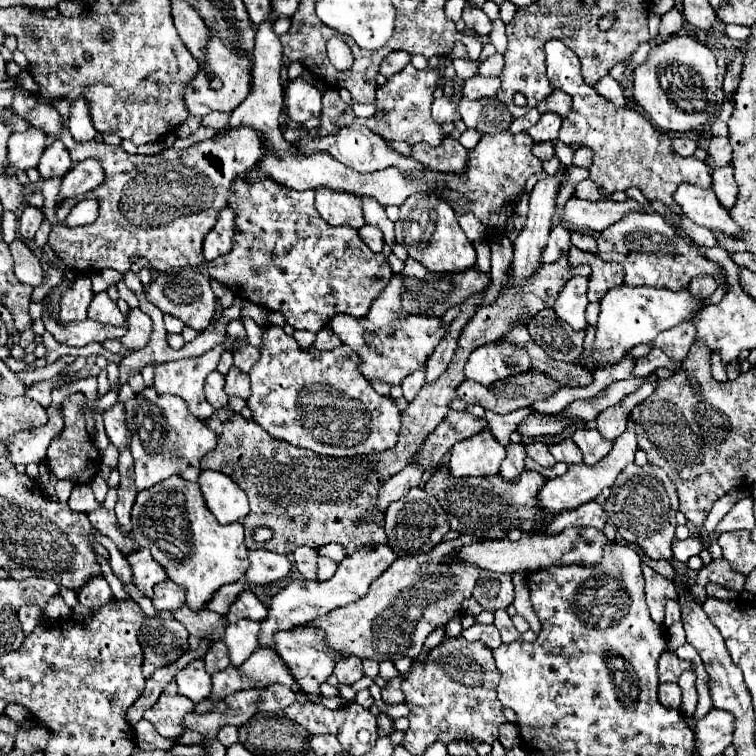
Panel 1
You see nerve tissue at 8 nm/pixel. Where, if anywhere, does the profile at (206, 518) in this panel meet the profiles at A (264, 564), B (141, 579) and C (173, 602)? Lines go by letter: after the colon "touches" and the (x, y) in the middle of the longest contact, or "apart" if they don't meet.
A: touches (247, 563)
B: touches (155, 560)
C: touches (180, 585)

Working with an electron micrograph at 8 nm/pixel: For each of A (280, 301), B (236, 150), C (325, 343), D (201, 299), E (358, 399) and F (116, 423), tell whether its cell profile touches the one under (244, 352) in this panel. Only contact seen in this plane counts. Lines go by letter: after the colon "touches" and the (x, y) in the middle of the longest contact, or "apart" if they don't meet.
A: apart
B: apart
C: apart
D: apart
E: touches (256, 360)
F: apart

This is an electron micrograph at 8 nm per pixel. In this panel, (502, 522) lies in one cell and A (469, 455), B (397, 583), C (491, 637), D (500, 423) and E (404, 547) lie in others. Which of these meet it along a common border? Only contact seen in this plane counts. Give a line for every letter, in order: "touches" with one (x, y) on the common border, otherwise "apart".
A: touches (466, 476)
B: touches (475, 535)
C: apart
D: apart
E: touches (439, 504)

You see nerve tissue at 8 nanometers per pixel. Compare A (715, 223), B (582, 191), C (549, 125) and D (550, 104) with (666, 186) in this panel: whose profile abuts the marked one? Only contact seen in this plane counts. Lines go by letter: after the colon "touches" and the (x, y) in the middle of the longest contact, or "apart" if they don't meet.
A: touches (675, 191)
B: touches (597, 187)
C: touches (559, 129)
D: touches (570, 97)

